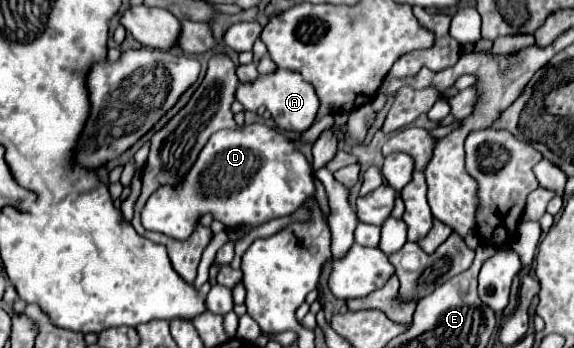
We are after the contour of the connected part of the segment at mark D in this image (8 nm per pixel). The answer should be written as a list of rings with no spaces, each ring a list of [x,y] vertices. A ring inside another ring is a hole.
[[[255,122],[239,130],[213,134],[177,186],[159,186],[149,196],[141,212],[141,224],[145,230],[187,240],[205,214],[211,214],[227,230],[243,224],[255,228],[273,218],[291,216],[313,194],[311,164],[295,140]]]

